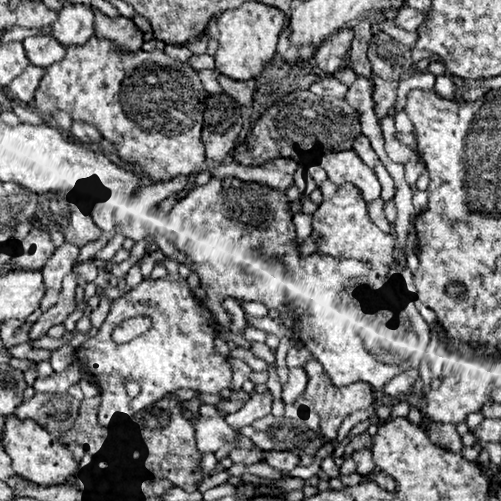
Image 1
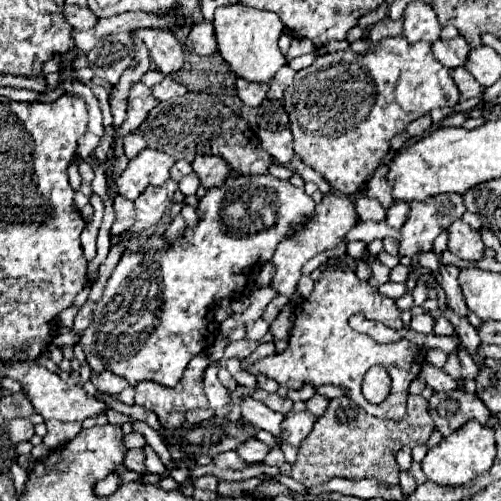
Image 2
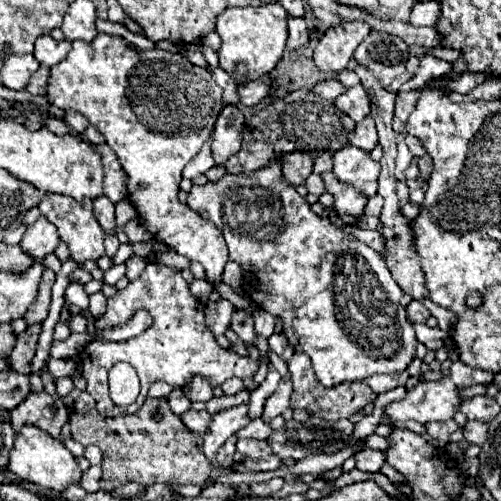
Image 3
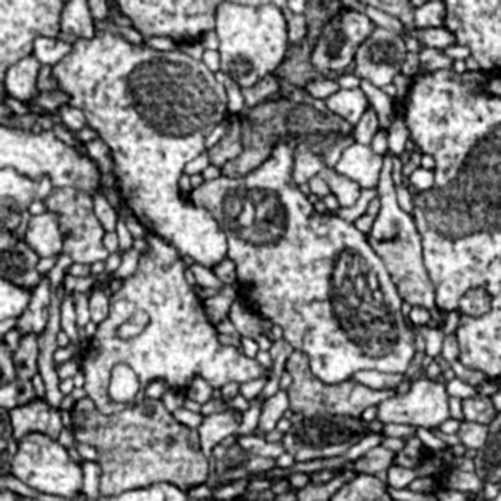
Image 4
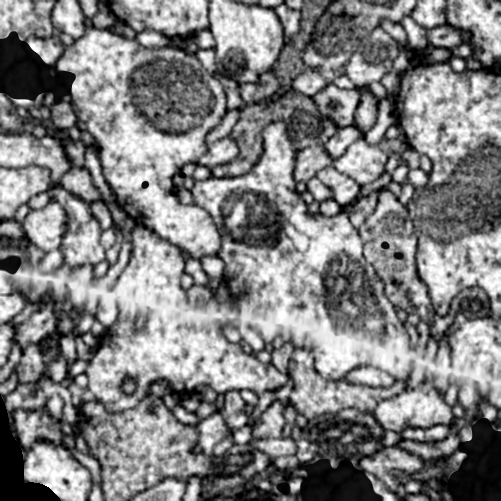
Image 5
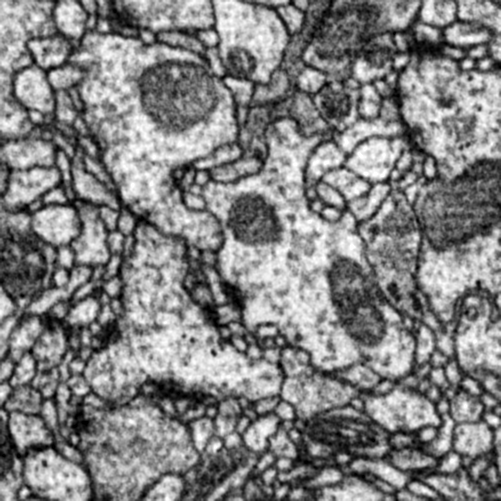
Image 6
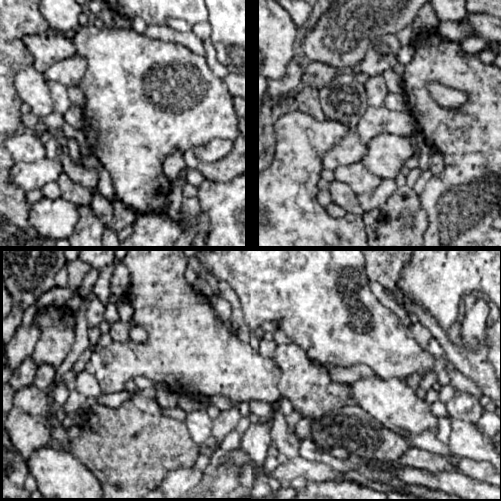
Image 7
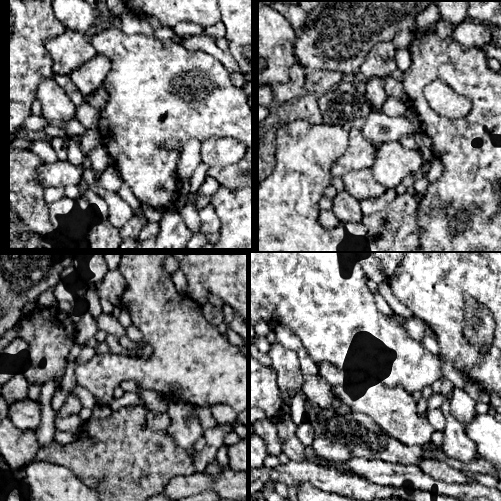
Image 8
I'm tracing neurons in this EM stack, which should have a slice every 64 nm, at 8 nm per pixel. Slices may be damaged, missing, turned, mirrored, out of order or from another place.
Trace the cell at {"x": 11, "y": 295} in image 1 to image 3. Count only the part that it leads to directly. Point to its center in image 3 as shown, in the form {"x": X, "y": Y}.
{"x": 1, "y": 297}

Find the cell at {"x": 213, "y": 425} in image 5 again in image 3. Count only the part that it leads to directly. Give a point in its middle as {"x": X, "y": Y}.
{"x": 225, "y": 424}

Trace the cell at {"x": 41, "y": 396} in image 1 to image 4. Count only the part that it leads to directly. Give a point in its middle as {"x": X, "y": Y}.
{"x": 40, "y": 417}

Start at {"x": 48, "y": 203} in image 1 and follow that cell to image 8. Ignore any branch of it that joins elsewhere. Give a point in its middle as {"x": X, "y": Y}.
{"x": 104, "y": 239}

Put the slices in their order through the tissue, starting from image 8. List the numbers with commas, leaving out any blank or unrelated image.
8, 7, 6, 5, 4, 3, 2, 1

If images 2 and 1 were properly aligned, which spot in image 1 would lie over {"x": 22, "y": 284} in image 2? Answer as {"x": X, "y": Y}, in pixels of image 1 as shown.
{"x": 474, "y": 283}

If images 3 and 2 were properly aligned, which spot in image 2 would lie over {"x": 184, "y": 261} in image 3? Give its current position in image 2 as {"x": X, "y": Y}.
{"x": 316, "y": 261}

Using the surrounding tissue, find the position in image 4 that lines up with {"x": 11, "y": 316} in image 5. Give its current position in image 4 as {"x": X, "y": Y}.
{"x": 6, "y": 316}

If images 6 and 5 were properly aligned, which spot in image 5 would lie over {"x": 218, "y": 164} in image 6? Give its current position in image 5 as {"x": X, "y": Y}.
{"x": 213, "y": 163}

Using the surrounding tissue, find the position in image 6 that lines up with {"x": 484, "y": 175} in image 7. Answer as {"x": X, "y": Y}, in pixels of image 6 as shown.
{"x": 476, "y": 180}

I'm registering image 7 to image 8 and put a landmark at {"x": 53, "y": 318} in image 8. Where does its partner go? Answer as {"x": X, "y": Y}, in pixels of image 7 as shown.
{"x": 61, "y": 310}

